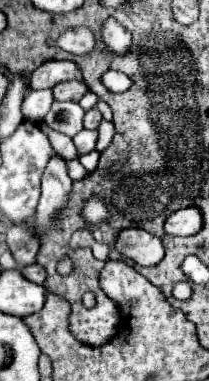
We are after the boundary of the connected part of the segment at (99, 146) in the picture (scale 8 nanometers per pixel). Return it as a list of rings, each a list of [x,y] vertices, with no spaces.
[[[102,120],[100,128],[98,128],[98,142],[96,142],[96,150],[98,150],[98,152],[102,152],[102,150],[112,142],[112,136],[114,136],[114,124],[112,124],[112,122]]]

